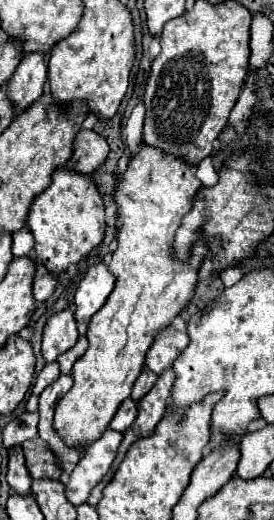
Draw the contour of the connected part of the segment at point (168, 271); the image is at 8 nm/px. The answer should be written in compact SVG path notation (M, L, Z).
M150 146L140 148L140 152L130 158L128 168L116 176L118 188L116 188L116 202L120 206L120 218L124 226L118 230L118 248L112 254L110 270L116 276L116 286L112 294L108 296L108 302L92 316L88 326L88 350L84 356L80 356L72 368L74 386L70 392L62 396L62 400L56 406L54 414L54 428L56 434L68 442L68 448L86 448L92 442L96 442L102 432L108 428L110 420L114 418L120 402L130 396L134 380L138 378L140 370L144 368L144 358L148 348L152 346L156 334L172 324L172 320L178 316L182 306L186 306L192 298L196 280L198 280L198 268L204 258L204 244L198 242L194 246L194 254L190 262L176 262L170 258L170 244L172 238L180 226L180 220L186 212L192 210L192 202L196 192L200 190L200 180L196 178L196 166L188 166L186 162L180 162L176 158L164 158L160 150L152 150Z

